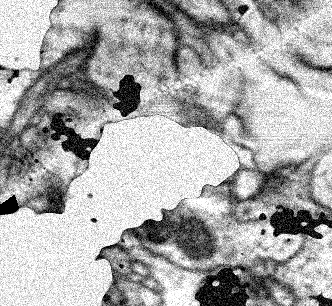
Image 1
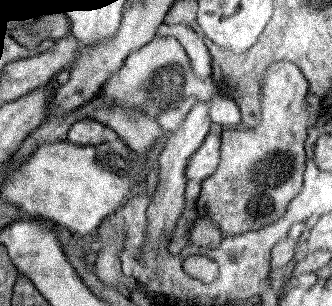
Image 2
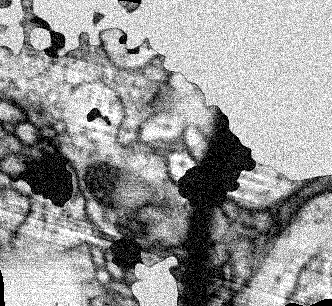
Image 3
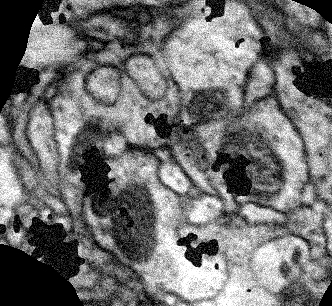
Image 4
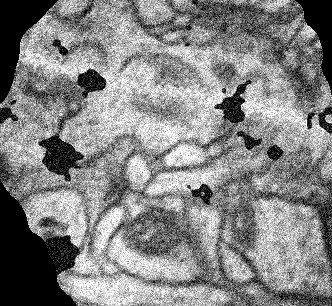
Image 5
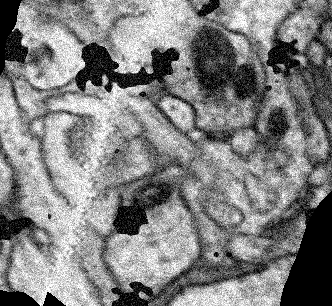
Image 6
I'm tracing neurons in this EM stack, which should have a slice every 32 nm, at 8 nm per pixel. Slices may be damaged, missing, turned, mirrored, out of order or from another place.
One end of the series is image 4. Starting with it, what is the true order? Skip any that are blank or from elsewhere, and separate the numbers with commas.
4, 3, 6, 5, 2, 1

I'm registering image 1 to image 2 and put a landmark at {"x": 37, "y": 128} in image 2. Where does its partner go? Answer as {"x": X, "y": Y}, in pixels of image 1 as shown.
{"x": 185, "y": 15}

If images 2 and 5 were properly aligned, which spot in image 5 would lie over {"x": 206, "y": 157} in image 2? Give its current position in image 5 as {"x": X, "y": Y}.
{"x": 184, "y": 157}

